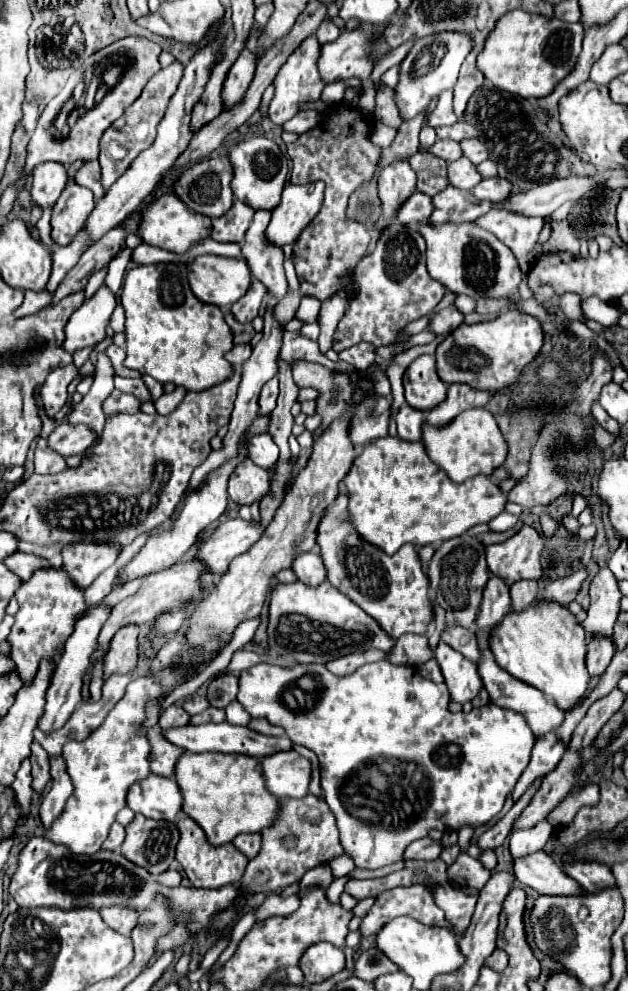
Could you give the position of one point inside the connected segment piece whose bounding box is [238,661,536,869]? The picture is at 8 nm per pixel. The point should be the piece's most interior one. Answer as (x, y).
(446, 763)

